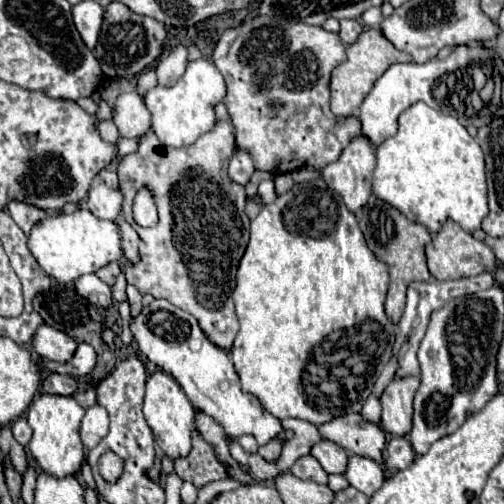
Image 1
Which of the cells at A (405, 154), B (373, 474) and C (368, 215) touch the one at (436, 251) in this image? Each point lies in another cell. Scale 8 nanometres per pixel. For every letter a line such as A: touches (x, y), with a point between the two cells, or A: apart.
A: touches (456, 223)
B: apart
C: touches (425, 256)

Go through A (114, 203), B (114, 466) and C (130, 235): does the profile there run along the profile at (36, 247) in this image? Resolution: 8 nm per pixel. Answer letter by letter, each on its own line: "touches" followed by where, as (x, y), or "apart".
A: touches (98, 217)
B: apart
C: touches (120, 239)

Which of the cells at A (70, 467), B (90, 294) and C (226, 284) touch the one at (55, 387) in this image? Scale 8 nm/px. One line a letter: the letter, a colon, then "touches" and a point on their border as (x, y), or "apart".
A: touches (56, 393)
B: apart
C: apart

